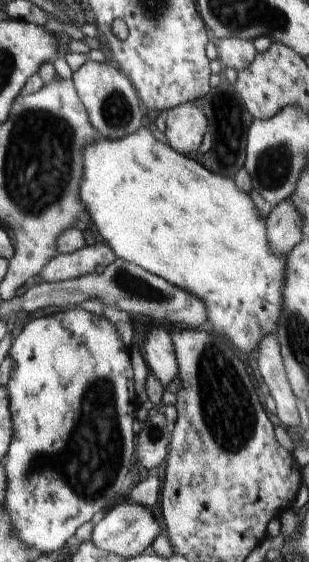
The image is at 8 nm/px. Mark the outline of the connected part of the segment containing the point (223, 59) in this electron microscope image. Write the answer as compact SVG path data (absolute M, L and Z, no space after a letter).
M235 37L221 39L217 43L217 52L221 65L231 67L231 69L235 69L236 71L245 69L255 59L257 53L253 41Z

